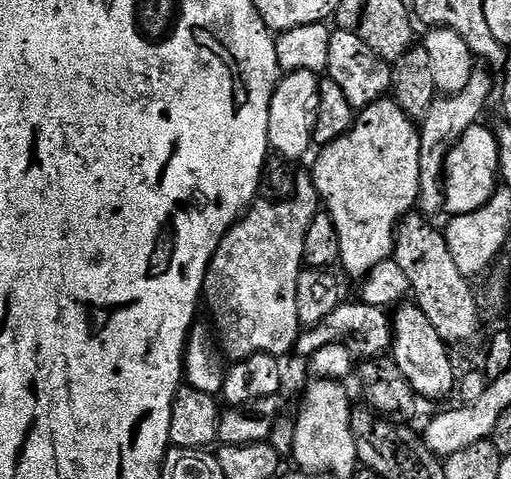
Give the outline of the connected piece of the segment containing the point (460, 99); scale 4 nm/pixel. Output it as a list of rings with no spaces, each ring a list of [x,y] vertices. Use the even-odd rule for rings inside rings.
[[[475,68],[471,78],[460,91],[450,96],[438,97],[437,101],[432,104],[431,110],[428,111],[427,118],[421,122],[419,128],[421,133],[419,152],[420,194],[417,208],[427,218],[434,218],[433,216],[444,211],[446,158],[466,130],[480,121],[480,115],[491,96],[492,90],[494,93],[495,84],[493,88],[489,76],[491,74],[486,69],[483,70]]]

